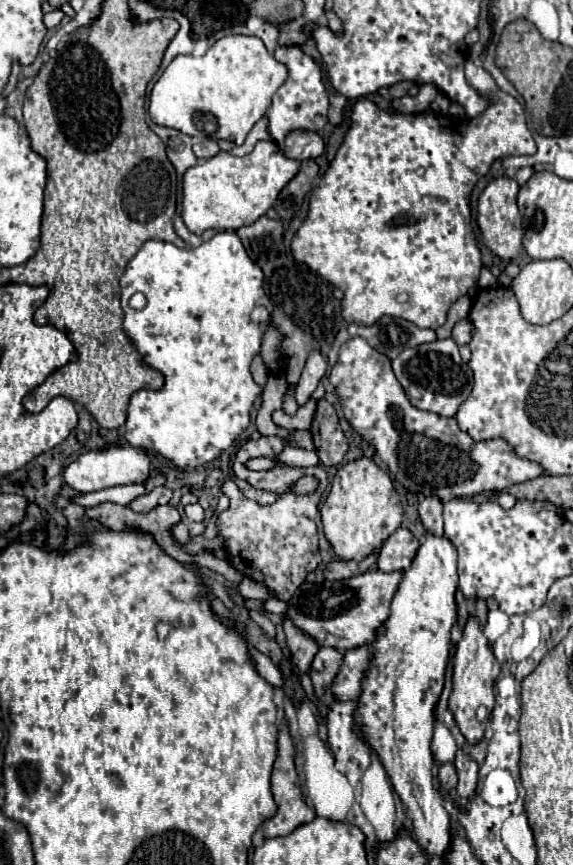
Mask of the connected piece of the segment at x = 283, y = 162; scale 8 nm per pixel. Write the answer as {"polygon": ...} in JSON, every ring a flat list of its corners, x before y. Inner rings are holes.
{"polygon":[[269,140,257,142,253,152,243,158,221,150,183,174,183,222,193,234,203,234,207,228,223,232,249,226,273,206,281,188,297,170,299,162,285,158,279,146]]}

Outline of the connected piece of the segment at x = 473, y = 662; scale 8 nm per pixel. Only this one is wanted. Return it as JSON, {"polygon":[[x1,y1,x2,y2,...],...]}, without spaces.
{"polygon":[[469,618,467,626,463,630,463,640,457,646,455,656,453,656,453,692,449,696,449,710,453,712,453,718,469,744,477,744,483,738,485,726,477,722,475,712,479,706,485,706,489,712,493,710,493,706,495,706,493,682,499,676,499,672,501,672,501,666,495,660,479,622,475,618]]}

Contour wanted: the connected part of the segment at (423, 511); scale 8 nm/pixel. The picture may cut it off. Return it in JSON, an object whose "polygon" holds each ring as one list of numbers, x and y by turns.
{"polygon":[[427,496,421,504,419,504,419,516,423,520,423,526,427,528,427,532,441,536,443,534,443,516,441,516,441,500,435,496]]}

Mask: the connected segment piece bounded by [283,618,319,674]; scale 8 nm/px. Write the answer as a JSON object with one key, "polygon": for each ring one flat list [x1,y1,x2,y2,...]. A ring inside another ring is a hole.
{"polygon":[[289,618,283,622,283,628,285,628,285,634,287,634,287,646,293,654,295,666,299,668,301,674,307,674,309,668,311,668,311,662,313,662,313,658,319,650,317,642,313,642,309,636,299,632]]}

